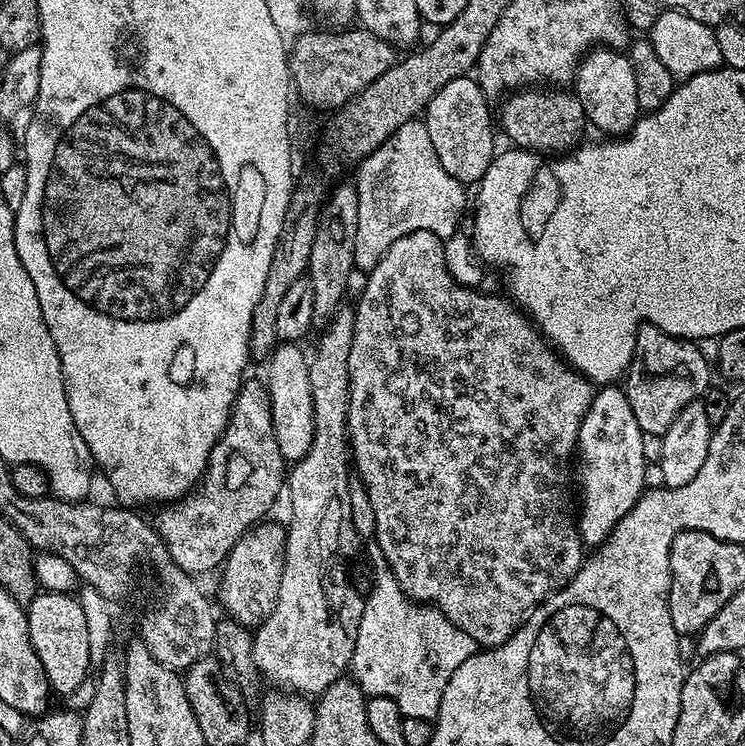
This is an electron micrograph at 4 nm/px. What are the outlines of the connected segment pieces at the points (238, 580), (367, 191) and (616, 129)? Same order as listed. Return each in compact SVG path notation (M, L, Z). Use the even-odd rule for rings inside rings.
M261 522L255 528L250 529L230 550L230 554L224 559L222 573L224 581L220 584L220 600L224 603L227 619L235 620L243 628L255 630L264 623L264 620L274 610L278 602L278 586L282 586L282 570L284 569L284 551L286 550L286 538L288 537L285 525L268 524Z
M423 119L407 120L398 126L378 150L359 161L357 168L360 168L354 177L358 194L358 238L354 238L357 269L371 270L398 238L414 234L414 230L430 230L441 238L455 234L466 188L442 170Z
M597 46L591 52L584 53L584 59L576 65L574 91L578 102L582 102L582 110L587 123L597 128L597 133L607 134L612 138L619 138L630 131L640 119L642 113L638 106L638 85L634 82L634 66L629 62L623 51Z

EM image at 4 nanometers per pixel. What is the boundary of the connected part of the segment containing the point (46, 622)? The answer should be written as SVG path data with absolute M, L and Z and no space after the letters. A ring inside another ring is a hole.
M37 591L36 597L27 604L28 637L32 648L40 660L40 669L44 671L44 678L53 693L60 696L72 696L84 684L88 671L93 667L90 662L90 641L86 630L86 614L82 614L82 606L75 595L67 592Z

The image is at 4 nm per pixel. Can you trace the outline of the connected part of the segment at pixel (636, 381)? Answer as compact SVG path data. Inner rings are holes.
M652 324L640 325L636 347L632 349L632 365L628 367L622 387L644 434L663 437L680 411L688 404L697 403L713 383L708 360L696 348L699 347L695 343L666 334Z

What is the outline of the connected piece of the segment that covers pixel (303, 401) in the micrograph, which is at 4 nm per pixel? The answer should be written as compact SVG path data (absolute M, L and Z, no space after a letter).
M284 342L277 346L266 361L268 376L268 397L274 422L274 438L278 438L278 450L286 462L300 460L310 450L314 438L314 406L310 402L310 382L308 381L309 357L296 342Z

